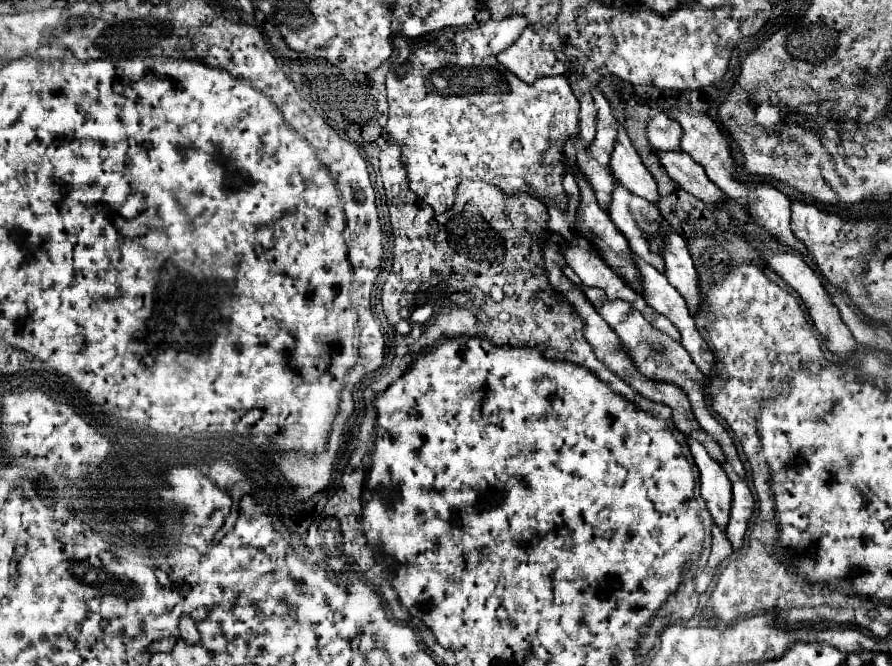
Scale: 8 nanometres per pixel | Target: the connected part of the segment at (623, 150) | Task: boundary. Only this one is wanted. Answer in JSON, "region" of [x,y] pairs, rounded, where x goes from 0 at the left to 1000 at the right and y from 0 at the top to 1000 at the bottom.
{"region":[[[692,188],[692,209],[689,209],[689,224],[685,230],[683,251],[685,251],[687,266],[696,278],[701,278],[710,293],[716,293],[730,305],[737,302],[739,293],[737,293],[734,269],[719,245],[719,239],[716,239],[714,227],[710,224],[698,188]]]}

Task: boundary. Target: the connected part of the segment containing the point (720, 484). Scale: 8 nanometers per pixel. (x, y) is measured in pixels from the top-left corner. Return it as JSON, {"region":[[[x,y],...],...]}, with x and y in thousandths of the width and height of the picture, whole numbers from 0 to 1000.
{"region":[[[770,656],[770,668],[786,710],[786,746],[790,749],[799,782],[804,782],[804,788],[813,794],[817,782],[817,752],[820,752],[817,722],[813,710],[808,710],[808,698],[804,698],[804,692],[795,686],[793,674],[781,659]]]}

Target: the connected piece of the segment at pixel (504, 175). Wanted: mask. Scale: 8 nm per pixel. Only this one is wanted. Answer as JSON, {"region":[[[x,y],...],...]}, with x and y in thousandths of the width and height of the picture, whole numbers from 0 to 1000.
{"region":[[[571,23],[562,32],[548,29],[530,44],[510,47],[501,56],[494,53],[474,71],[463,71],[459,86],[445,86],[434,110],[434,152],[436,182],[434,200],[450,218],[452,245],[456,254],[459,281],[467,296],[488,314],[499,320],[508,311],[510,281],[517,266],[553,272],[564,290],[595,290],[598,296],[615,296],[627,314],[633,314],[636,293],[629,281],[633,260],[631,251],[631,215],[647,203],[647,170],[649,152],[645,149],[633,113],[607,116],[598,128],[582,122],[575,110],[566,113],[562,125],[562,98],[555,83],[584,53],[591,41],[586,23]]]}

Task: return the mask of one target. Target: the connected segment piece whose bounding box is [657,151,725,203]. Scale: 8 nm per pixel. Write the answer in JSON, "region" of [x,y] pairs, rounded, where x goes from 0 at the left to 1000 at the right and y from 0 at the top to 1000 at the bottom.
{"region":[[[737,227],[737,239],[741,242],[741,248],[750,260],[750,266],[757,275],[761,275],[763,284],[772,287],[775,293],[784,296],[786,302],[806,305],[806,302],[813,299],[808,284],[804,284],[804,278],[799,278],[793,269],[788,251],[784,245],[779,245],[777,236],[772,236],[772,230],[766,230],[766,227]]]}

